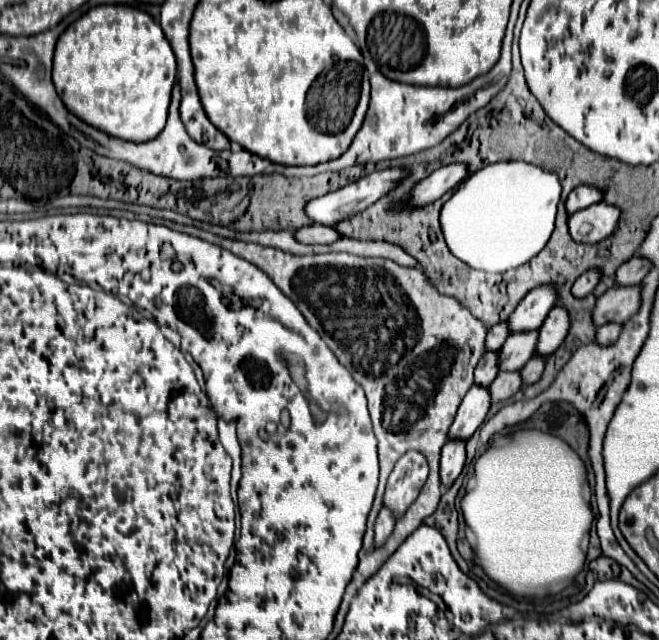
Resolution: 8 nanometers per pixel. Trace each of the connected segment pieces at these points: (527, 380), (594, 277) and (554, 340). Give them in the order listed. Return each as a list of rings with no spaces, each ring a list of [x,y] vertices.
[[[533,355],[531,361],[527,361],[527,365],[521,369],[523,385],[531,385],[531,383],[539,381],[539,377],[543,375],[543,369],[545,369],[545,361],[547,361],[547,357],[543,357],[543,355]]]
[[[589,269],[585,275],[581,275],[575,285],[573,285],[573,295],[577,297],[585,297],[587,293],[591,293],[595,289],[595,285],[601,281],[601,271],[597,269]]]
[[[555,305],[539,329],[537,353],[551,355],[563,343],[563,337],[567,337],[567,329],[569,329],[567,309]]]

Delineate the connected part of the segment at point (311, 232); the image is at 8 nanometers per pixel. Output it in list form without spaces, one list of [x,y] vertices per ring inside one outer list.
[[[309,225],[309,227],[303,227],[295,233],[295,239],[301,241],[301,243],[333,243],[337,239],[341,239],[343,235],[335,229],[335,227],[329,227],[329,225]]]

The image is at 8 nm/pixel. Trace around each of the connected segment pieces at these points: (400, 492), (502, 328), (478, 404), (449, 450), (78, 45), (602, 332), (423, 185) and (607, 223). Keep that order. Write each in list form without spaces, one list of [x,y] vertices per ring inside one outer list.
[[[415,449],[407,451],[397,461],[385,489],[385,505],[395,513],[395,517],[403,515],[411,501],[417,499],[423,483],[427,481],[427,475],[429,475],[427,459]]]
[[[503,321],[503,323],[497,323],[497,325],[493,325],[491,329],[489,329],[489,333],[487,333],[487,349],[489,351],[497,351],[501,345],[503,345],[503,341],[509,337],[509,323],[507,321]]]
[[[473,385],[463,403],[459,405],[459,411],[457,411],[457,417],[449,429],[449,437],[451,439],[469,439],[475,429],[485,421],[485,415],[491,407],[491,393],[487,387],[481,387],[481,385]]]
[[[447,441],[441,449],[441,483],[451,485],[465,465],[465,441]]]
[[[119,3],[97,5],[71,23],[59,37],[53,57],[53,83],[65,107],[85,123],[127,141],[149,141],[163,131],[175,75],[175,55],[161,25],[147,11]]]
[[[609,323],[609,325],[603,325],[603,327],[597,329],[597,339],[595,339],[595,341],[597,341],[599,345],[611,345],[611,343],[619,337],[621,329],[623,329],[621,323]]]
[[[459,163],[445,165],[415,185],[411,201],[415,203],[415,207],[423,207],[427,203],[433,203],[435,199],[445,195],[449,189],[453,189],[455,185],[459,185],[467,177],[469,177],[467,165],[459,165]]]
[[[605,201],[569,215],[569,233],[579,243],[599,243],[607,239],[619,223],[619,209]]]

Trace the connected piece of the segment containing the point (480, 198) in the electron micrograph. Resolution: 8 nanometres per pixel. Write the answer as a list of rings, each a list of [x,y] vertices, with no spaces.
[[[525,161],[493,163],[475,171],[443,205],[441,229],[455,257],[475,269],[503,273],[527,263],[547,245],[559,201],[561,183],[555,173]]]

